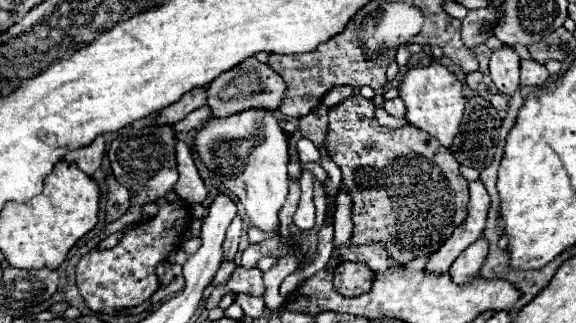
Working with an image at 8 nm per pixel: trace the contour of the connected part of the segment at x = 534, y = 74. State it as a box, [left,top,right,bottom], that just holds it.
[520,59,548,87]

